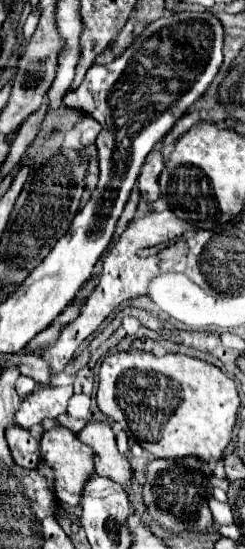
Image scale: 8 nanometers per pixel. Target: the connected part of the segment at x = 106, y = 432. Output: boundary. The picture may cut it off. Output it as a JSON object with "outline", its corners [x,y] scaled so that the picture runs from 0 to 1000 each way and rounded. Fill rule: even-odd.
{"outline":[[[367,767],[318,789],[318,800],[392,818],[384,821],[392,862],[408,869],[441,869],[449,876],[473,876],[482,883],[506,887],[506,894],[531,894],[547,854],[531,847],[531,836],[482,821],[449,774],[416,767]]]}

